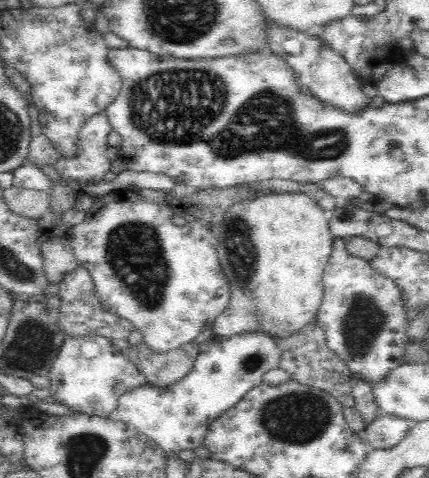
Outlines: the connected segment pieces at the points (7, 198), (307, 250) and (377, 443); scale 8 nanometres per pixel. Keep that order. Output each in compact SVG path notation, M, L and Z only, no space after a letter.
M11 186L3 189L3 199L10 212L37 219L45 210L50 209L49 195L45 192L30 190L26 187Z
M282 192L282 193L264 193L263 195L256 195L250 200L244 200L240 202L232 203L227 206L224 211L222 220L214 227L215 236L218 239L217 253L220 256L220 262L222 262L222 272L226 274L226 279L230 281L230 296L231 300L223 314L220 314L216 318L212 327L216 336L228 338L232 334L242 334L242 332L268 332L273 336L276 336L279 340L288 338L290 334L294 334L296 330L302 330L306 328L306 324L310 322L316 322L316 312L318 312L318 305L322 302L323 293L323 274L325 266L328 264L329 256L331 253L331 244L333 234L330 227L330 216L323 208L310 198L307 193L304 192Z
M378 414L367 426L367 440L375 450L393 448L404 439L410 424L408 420L397 416Z

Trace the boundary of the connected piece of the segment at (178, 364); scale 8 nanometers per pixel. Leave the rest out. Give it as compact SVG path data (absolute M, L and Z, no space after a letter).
M142 344L128 346L121 351L146 379L146 384L165 389L181 382L192 372L199 353L199 345L184 344L184 347L168 354L156 354Z

